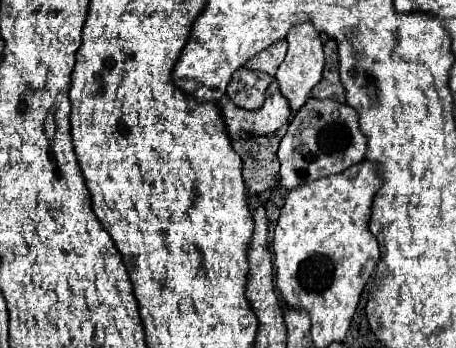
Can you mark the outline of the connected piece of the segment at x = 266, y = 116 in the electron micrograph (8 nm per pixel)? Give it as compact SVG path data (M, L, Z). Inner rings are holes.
M273 81L267 89L267 97L261 109L252 111L241 109L235 107L229 99L225 99L223 115L231 139L249 139L257 135L275 133L289 121L291 109L289 101L285 101L285 97L281 95L277 81Z

